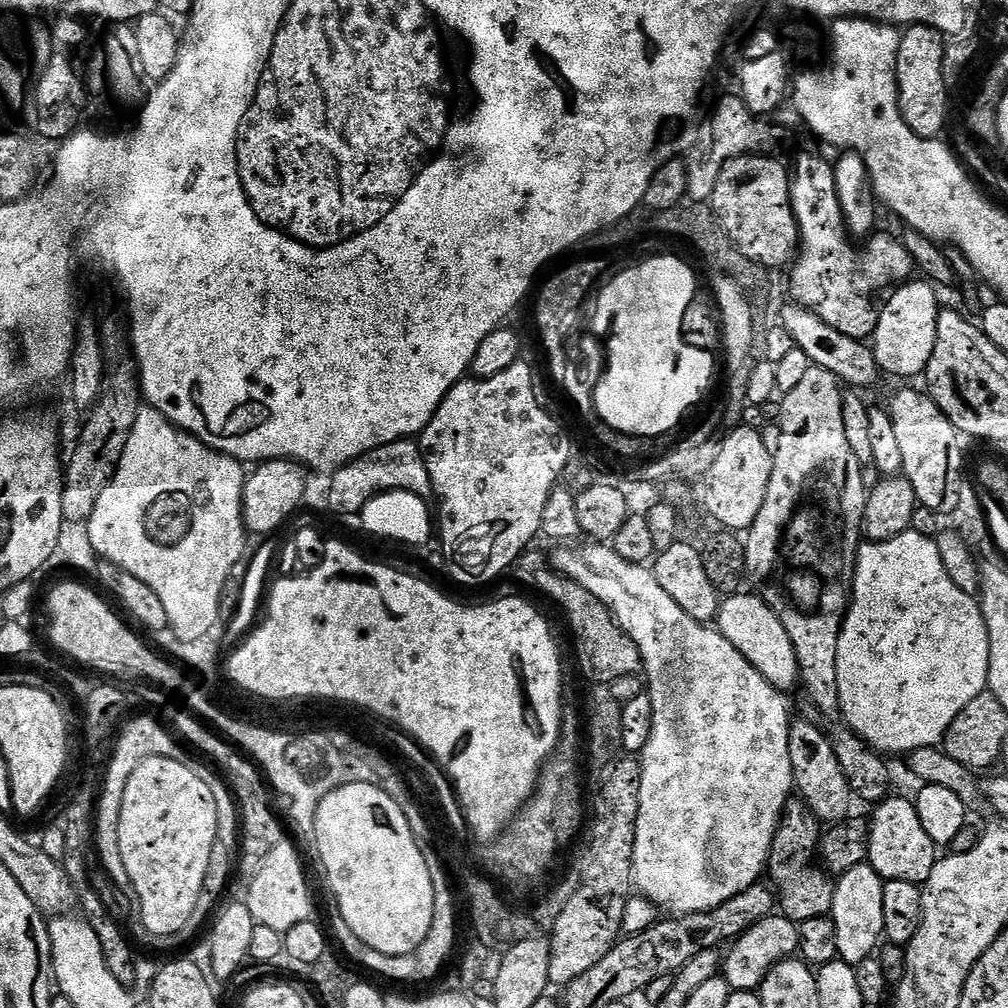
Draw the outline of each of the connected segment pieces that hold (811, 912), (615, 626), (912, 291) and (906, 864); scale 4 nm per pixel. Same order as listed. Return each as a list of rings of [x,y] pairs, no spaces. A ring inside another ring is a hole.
[[[789,803],[780,817],[780,825],[776,828],[772,852],[768,856],[766,876],[778,893],[779,911],[790,920],[801,922],[819,916],[827,917],[831,913],[836,890],[833,877],[818,863],[821,837],[821,821],[816,819],[807,804]]]
[[[529,550],[519,556],[510,569],[511,575],[516,575],[524,584],[533,584],[541,588],[556,604],[564,607],[568,615],[568,624],[574,635],[580,639],[580,668],[584,676],[596,684],[612,685],[618,678],[635,676],[642,668],[642,653],[638,646],[624,632],[611,610],[605,606],[590,590],[586,590],[571,575],[559,576],[552,572],[548,560],[540,552]]]
[[[913,278],[897,287],[896,292],[889,298],[878,312],[875,334],[872,337],[872,349],[881,371],[900,378],[910,378],[927,371],[930,357],[934,352],[934,343],[937,341],[939,314],[942,304],[936,297],[937,289],[927,279]]]
[[[892,794],[887,800],[881,800],[875,805],[873,812],[876,813],[870,816],[867,863],[872,865],[883,881],[901,880],[922,886],[928,881],[930,870],[934,870],[936,865],[938,845],[926,834],[915,803],[896,795]]]

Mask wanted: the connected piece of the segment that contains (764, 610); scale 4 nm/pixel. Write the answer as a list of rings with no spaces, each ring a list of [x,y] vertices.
[[[729,595],[721,603],[720,612],[714,621],[715,627],[770,682],[781,692],[791,693],[792,687],[800,684],[800,667],[794,654],[794,642],[790,642],[790,634],[786,634],[786,626],[778,622],[778,614],[770,610],[770,606],[759,595]]]

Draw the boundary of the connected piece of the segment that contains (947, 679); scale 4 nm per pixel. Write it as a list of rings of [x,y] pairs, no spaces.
[[[913,530],[898,534],[888,541],[876,543],[861,543],[860,553],[856,559],[856,577],[852,583],[852,599],[848,605],[848,613],[838,638],[838,694],[840,695],[840,710],[842,720],[847,727],[855,732],[860,739],[868,743],[868,747],[881,753],[904,752],[911,754],[923,748],[935,748],[941,743],[950,730],[950,722],[978,698],[980,692],[988,686],[988,667],[990,666],[990,642],[986,622],[980,613],[977,597],[963,593],[950,580],[946,568],[942,564],[942,557],[938,554],[938,546],[931,536],[923,536]]]

